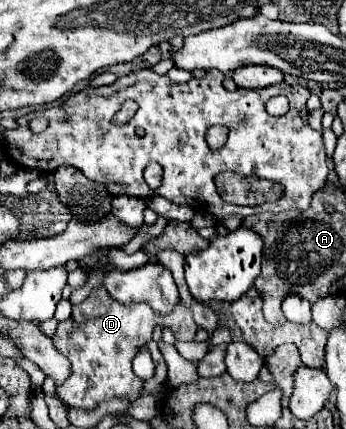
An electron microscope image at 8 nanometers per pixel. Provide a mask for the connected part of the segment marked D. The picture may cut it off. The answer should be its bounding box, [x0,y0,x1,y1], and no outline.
[53,287,197,411]

